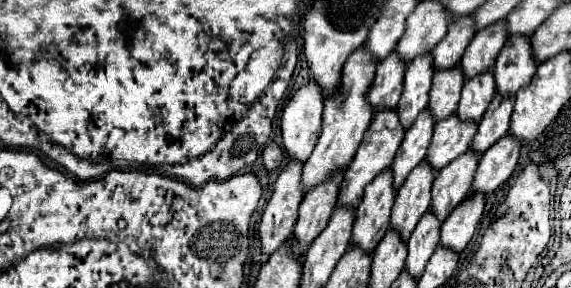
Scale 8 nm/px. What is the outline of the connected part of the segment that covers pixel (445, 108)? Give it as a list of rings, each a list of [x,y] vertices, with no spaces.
[[[455,66],[455,70],[449,70],[447,74],[433,76],[431,100],[427,110],[435,120],[445,120],[455,114],[461,96],[461,86],[463,86],[463,74],[459,74],[459,66]]]

